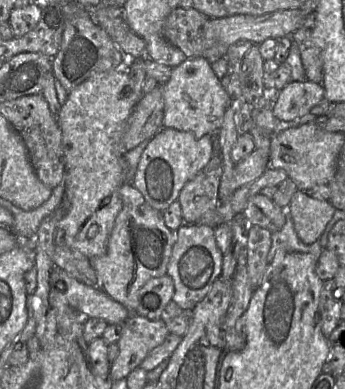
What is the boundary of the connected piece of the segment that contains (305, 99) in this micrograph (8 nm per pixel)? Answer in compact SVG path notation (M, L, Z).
M291 81L274 94L272 110L282 125L289 125L324 101L322 83Z

